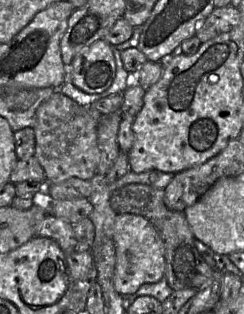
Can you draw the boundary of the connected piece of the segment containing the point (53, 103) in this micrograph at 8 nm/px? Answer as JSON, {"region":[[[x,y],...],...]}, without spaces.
{"region":[[[55,91],[35,114],[34,157],[42,167],[46,183],[58,184],[69,178],[90,180],[96,174],[100,152],[97,145],[97,120],[88,108]]]}

